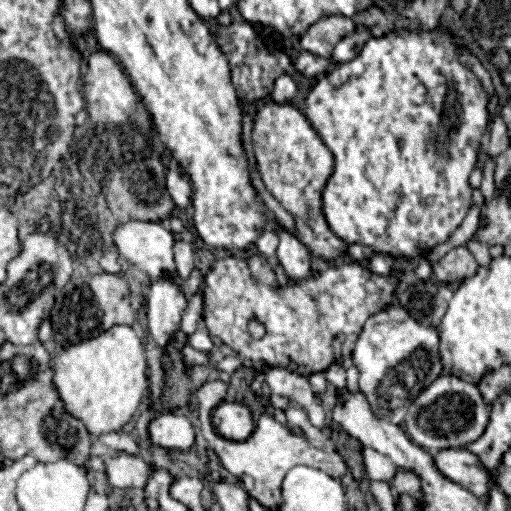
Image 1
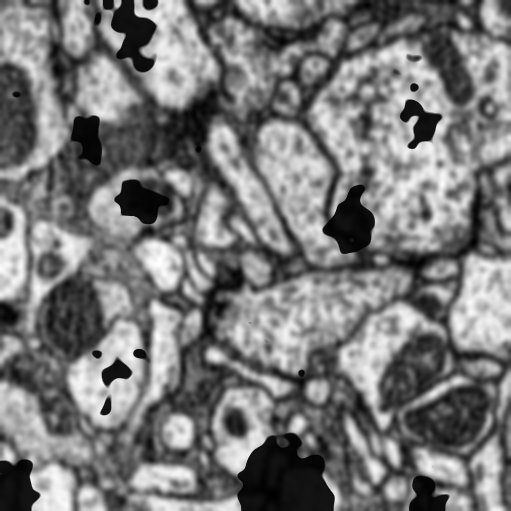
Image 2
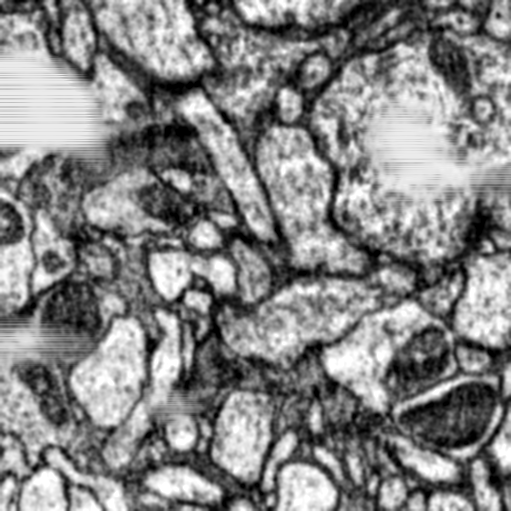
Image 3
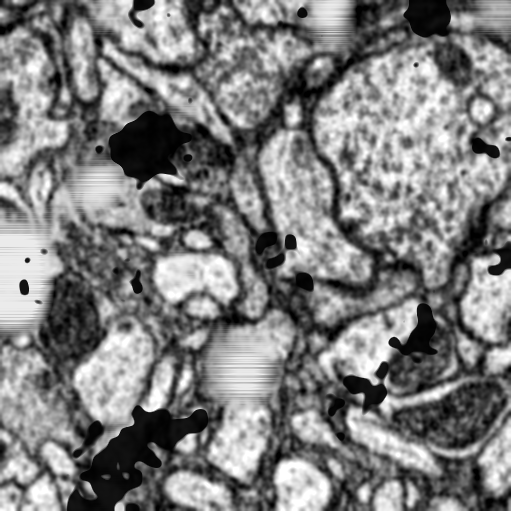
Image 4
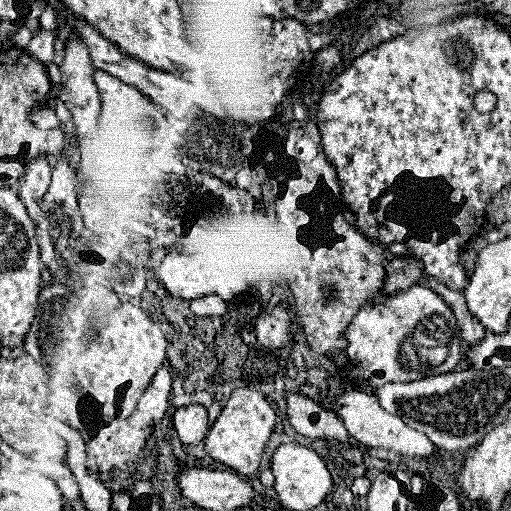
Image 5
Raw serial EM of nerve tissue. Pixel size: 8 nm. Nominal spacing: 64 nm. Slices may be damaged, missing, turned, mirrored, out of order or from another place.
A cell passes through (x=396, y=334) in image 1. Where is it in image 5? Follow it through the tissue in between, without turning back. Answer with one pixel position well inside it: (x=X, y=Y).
(x=381, y=342)

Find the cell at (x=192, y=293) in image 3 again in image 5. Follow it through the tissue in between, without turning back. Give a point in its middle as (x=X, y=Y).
(x=206, y=306)

